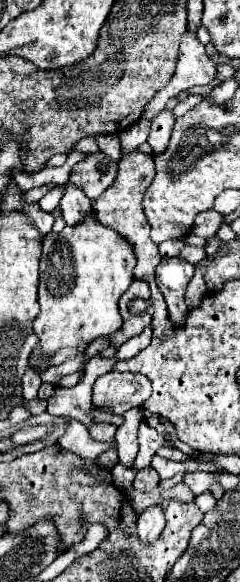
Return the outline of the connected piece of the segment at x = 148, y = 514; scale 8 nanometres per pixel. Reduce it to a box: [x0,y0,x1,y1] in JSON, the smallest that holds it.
[138,506,164,542]

